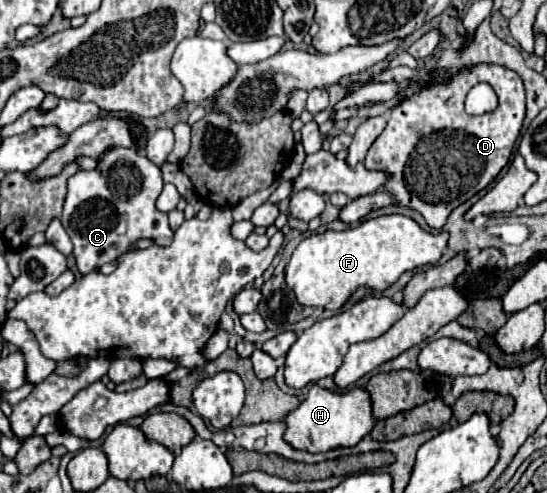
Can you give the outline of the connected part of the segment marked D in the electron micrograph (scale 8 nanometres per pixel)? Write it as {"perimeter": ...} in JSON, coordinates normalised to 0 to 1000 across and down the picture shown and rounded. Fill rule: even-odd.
{"perimeter":[[[870,130],[863,138],[834,146],[815,166],[793,166],[782,178],[771,178],[768,187],[761,187],[750,199],[739,199],[724,219],[717,219],[713,243],[702,268],[687,280],[687,288],[673,304],[665,333],[673,345],[702,345],[717,353],[702,385],[709,385],[720,398],[724,414],[764,426],[782,450],[782,458],[804,467],[830,422],[837,422],[845,410],[852,410],[881,381],[888,381],[929,333],[940,284],[954,260],[958,227],[962,227],[962,183],[951,154],[910,130]],[[874,166],[888,166],[903,178],[903,187],[910,191],[910,219],[881,235],[859,235],[848,223],[848,199],[856,183]]]}

